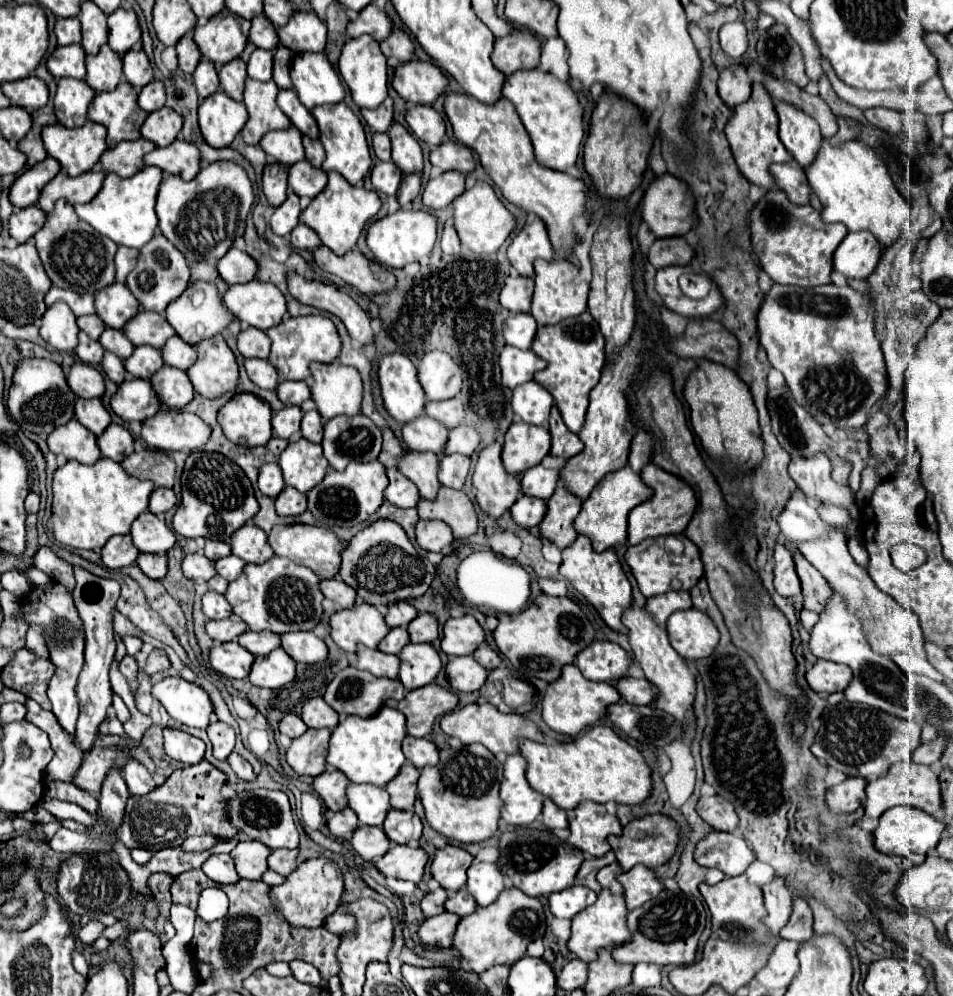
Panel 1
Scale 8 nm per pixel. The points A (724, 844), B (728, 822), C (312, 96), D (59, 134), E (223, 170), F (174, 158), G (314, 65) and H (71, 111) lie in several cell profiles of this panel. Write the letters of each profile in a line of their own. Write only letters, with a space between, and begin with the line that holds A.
A
B
C G
D
E
F
H

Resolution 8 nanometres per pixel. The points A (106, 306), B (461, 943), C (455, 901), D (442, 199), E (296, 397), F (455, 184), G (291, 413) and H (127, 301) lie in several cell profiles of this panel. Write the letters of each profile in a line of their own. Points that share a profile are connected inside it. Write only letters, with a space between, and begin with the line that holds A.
A H
B
C
D F
E
G

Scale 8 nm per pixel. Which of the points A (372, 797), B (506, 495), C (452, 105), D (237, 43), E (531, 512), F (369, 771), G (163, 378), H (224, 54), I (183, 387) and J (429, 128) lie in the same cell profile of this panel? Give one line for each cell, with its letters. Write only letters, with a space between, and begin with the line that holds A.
A
B
C
D H
E
F
G I
J

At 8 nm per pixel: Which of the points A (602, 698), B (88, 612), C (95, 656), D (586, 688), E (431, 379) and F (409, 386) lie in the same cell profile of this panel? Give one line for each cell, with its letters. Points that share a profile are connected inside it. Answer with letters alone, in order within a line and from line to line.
A D
B C
E
F

